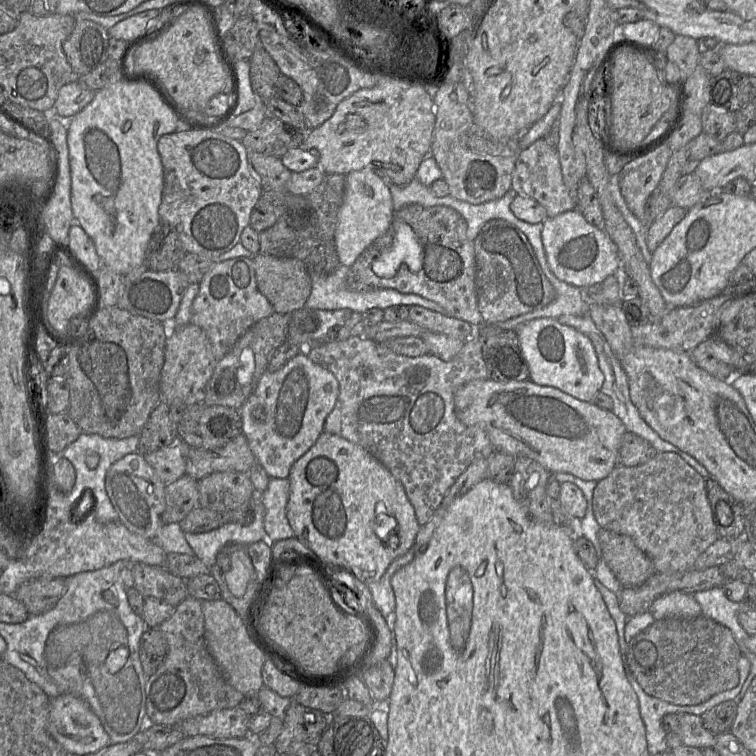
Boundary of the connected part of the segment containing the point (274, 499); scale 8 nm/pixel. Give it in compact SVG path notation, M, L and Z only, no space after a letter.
M270 478L267 489L260 494L265 508L264 528L270 543L295 536L286 513L289 491L288 479Z

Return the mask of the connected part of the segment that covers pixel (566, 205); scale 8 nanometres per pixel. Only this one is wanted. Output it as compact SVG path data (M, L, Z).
M538 139L517 155L511 188L518 195L532 198L541 204L546 209L548 217L575 209L574 199L563 180L557 149L548 139Z

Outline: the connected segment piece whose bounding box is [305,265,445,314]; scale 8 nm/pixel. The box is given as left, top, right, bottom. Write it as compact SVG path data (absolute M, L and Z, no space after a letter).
M339 265L332 273L324 275L311 275L311 292L306 301L305 308L320 310L349 309L357 313L364 313L370 309L384 310L391 306L422 306L432 311L445 314L445 310L437 303L416 294L405 294L394 289L382 288L367 292L356 292L347 289L346 278L348 267Z

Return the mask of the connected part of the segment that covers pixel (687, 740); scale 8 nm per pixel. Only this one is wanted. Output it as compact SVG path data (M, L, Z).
M674 713L667 714L662 721L678 721L677 731L670 731L669 728L664 728L664 730L668 733L677 734L684 746L703 749L714 747L716 744L717 736L704 728L700 716L686 713Z

